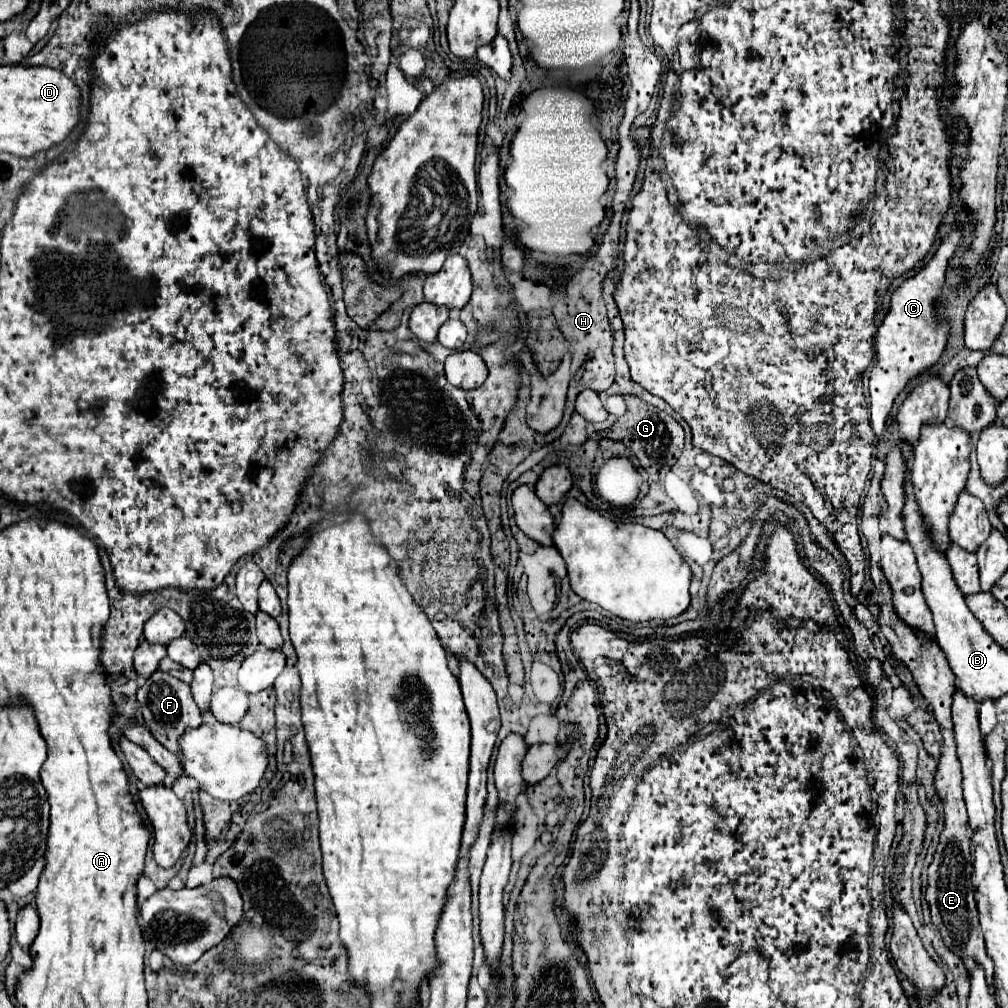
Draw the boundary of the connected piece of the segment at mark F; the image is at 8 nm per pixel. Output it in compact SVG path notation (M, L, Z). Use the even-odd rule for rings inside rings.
M157 670L157 672L155 672L151 678L147 678L145 684L139 688L137 700L139 700L141 712L143 712L145 724L147 724L149 732L155 736L155 740L161 742L161 744L163 744L167 750L171 750L173 754L181 756L181 748L179 748L179 742L177 742L179 736L181 736L187 728L197 728L197 726L203 724L201 712L199 712L197 704L195 704L195 700L193 700L191 688L189 688L185 682L181 682L181 680L173 678L173 676L169 676L169 674L165 674L165 672Z

